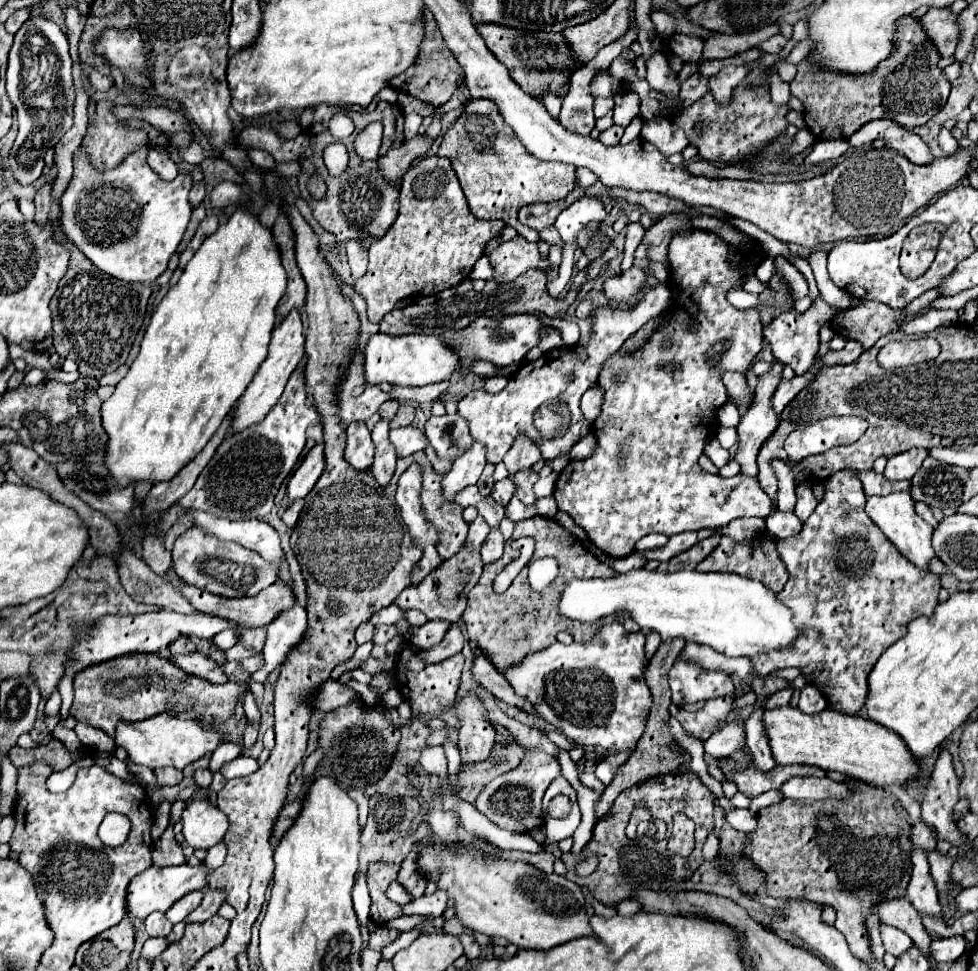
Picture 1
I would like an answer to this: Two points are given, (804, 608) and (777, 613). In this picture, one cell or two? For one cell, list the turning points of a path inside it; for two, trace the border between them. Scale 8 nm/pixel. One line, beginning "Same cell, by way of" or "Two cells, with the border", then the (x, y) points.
Two cells, with the border (797, 638), (802, 636), (804, 628), (796, 621), (792, 608), (785, 606), (777, 598), (777, 594)

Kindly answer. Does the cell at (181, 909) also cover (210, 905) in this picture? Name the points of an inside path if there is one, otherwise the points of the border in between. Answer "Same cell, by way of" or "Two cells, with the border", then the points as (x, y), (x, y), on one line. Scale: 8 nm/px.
Two cells, with the border (186, 920), (187, 916), (189, 916), (191, 912), (194, 912), (199, 907), (199, 904), (201, 904), (204, 896), (204, 890)

